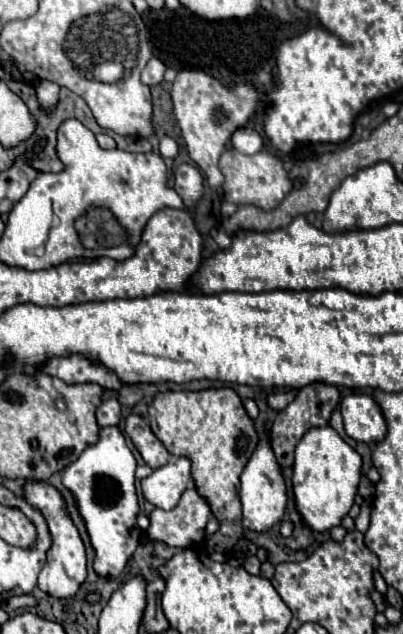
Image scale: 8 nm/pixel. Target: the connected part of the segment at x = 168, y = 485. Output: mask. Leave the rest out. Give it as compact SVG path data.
M174 458L172 462L156 468L148 478L142 480L142 494L156 508L172 510L191 482L190 460Z

